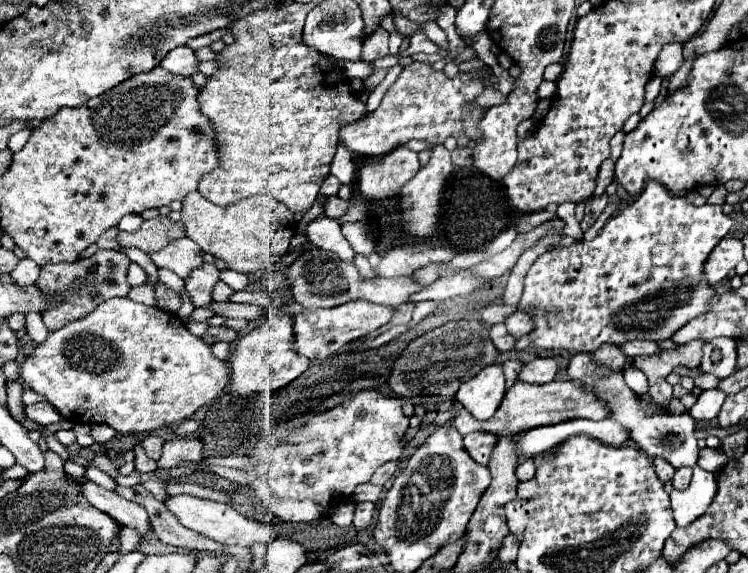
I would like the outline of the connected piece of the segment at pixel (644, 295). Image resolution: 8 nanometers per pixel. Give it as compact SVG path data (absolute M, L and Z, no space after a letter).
M648 181L644 191L640 193L640 197L630 205L626 207L624 211L620 211L616 217L612 217L604 229L598 233L598 237L594 241L578 241L576 245L568 247L568 249L552 249L544 255L540 255L532 267L528 269L528 275L524 279L524 291L522 291L522 297L520 301L516 303L516 309L518 311L524 311L532 317L534 321L534 331L528 333L528 337L532 339L532 347L536 349L566 349L570 353L578 353L578 351L596 351L602 343L626 343L626 341L634 341L634 339L648 339L648 341L664 341L664 339L670 339L678 329L682 329L688 321L692 321L694 317L698 317L700 313L706 313L710 307L714 307L718 301L720 301L720 295L716 295L714 287L706 281L706 275L704 275L704 263L710 255L710 251L716 247L716 243L720 243L720 239L726 237L726 233L730 231L732 227L732 221L728 215L722 213L722 207L720 205L702 205L702 207L696 207L692 203L688 203L684 197L680 195L672 195L668 193L660 183L656 181Z

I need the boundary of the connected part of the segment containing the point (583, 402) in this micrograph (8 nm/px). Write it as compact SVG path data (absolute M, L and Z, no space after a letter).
M516 381L506 391L494 417L490 417L486 421L478 421L466 409L458 409L454 419L452 419L452 425L460 431L460 435L468 435L474 431L486 431L486 433L494 433L498 437L506 437L506 435L514 435L514 433L524 431L524 429L540 427L540 425L558 425L558 423L564 423L568 419L598 421L598 419L604 419L606 415L608 413L604 411L604 405L590 391L584 391L576 383L550 381L544 385L528 385L524 381Z

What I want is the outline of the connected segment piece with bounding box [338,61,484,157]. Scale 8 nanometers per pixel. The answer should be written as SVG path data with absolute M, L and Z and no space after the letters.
M414 61L412 65L404 67L400 77L386 91L376 111L358 119L356 123L340 127L338 143L354 155L380 157L410 139L420 139L430 145L436 145L444 143L448 137L468 135L476 141L480 137L476 123L484 115L484 111L480 111L480 115L468 115L468 111L464 111L464 99L472 99L476 91L480 91L480 83L472 83L472 79L468 79L468 75L464 73L458 73L454 79L448 79L442 71L432 71L428 63Z

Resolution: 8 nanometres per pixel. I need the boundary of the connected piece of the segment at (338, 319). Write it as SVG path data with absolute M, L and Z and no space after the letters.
M348 301L348 303L344 303L340 307L332 307L332 309L314 309L314 307L302 309L300 313L294 315L294 335L296 335L294 349L300 355L306 355L310 361L324 359L328 355L338 353L338 349L342 345L388 325L396 311L398 311L396 307L378 305L378 303L370 303L370 301Z

